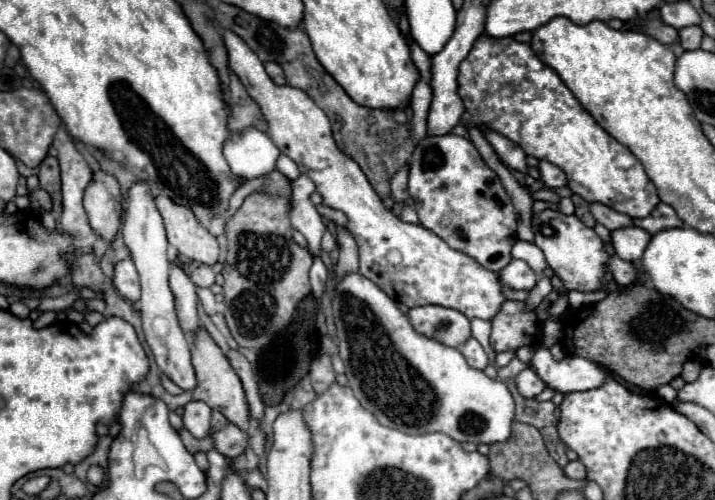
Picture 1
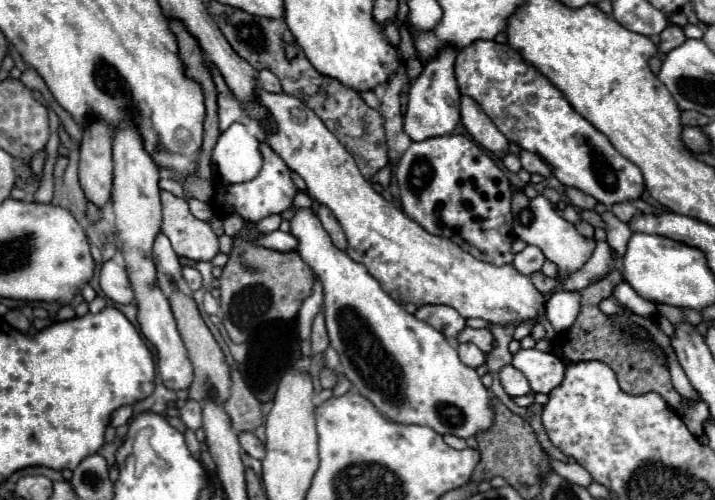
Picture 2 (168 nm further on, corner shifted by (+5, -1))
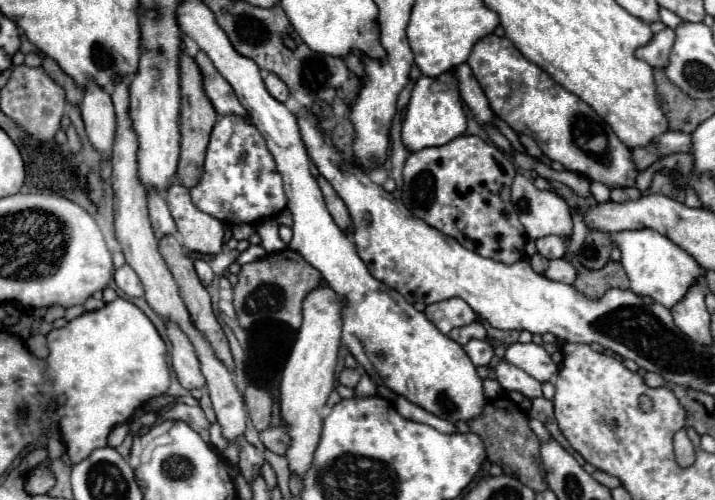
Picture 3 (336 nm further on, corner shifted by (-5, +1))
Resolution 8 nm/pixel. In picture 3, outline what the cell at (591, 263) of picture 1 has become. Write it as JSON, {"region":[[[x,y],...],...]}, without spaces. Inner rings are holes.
{"region":[[[516,174],[512,182],[512,202],[530,238],[536,240],[550,234],[568,238],[572,234],[568,204],[554,192],[538,190],[534,182],[522,174]]]}

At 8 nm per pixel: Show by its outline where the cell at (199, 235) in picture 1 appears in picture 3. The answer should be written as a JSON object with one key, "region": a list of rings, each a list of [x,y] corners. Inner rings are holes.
{"region":[[[172,184],[168,188],[166,202],[170,206],[172,218],[176,222],[182,244],[200,254],[218,254],[224,248],[224,226],[218,218],[200,212],[192,198],[190,190],[182,184]]]}

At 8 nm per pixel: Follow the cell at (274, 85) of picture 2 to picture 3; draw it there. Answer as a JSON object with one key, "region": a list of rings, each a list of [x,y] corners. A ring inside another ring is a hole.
{"region":[[[266,74],[264,84],[266,84],[266,90],[270,92],[270,96],[272,96],[272,98],[276,98],[278,102],[286,102],[286,100],[288,100],[290,92],[288,92],[286,84],[284,84],[276,74]]]}

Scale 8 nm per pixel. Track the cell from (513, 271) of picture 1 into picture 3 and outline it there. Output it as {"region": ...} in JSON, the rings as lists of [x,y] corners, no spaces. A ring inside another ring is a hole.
{"region":[[[550,234],[546,238],[538,238],[536,240],[536,248],[546,258],[562,258],[564,252],[566,252],[564,240],[558,238],[558,236],[554,236],[554,234]]]}

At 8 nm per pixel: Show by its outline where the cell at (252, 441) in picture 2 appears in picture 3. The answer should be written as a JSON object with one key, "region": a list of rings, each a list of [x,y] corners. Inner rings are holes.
{"region":[[[276,426],[276,428],[268,428],[264,432],[260,432],[260,440],[264,442],[264,446],[280,456],[286,454],[288,446],[290,446],[290,436],[286,434],[286,430],[282,426]]]}

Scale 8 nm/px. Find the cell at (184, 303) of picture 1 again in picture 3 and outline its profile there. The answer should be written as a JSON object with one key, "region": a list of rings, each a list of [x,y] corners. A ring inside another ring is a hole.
{"region":[[[154,188],[148,190],[148,212],[150,212],[150,222],[156,238],[162,238],[166,234],[176,234],[176,224],[166,206],[164,192],[158,192]]]}

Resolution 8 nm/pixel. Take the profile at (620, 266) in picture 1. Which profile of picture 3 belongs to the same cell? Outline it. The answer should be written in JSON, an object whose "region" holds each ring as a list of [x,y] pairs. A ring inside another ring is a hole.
{"region":[[[558,258],[558,260],[550,260],[544,276],[550,278],[550,280],[564,282],[564,284],[574,284],[578,270],[572,264],[568,264],[564,258]]]}

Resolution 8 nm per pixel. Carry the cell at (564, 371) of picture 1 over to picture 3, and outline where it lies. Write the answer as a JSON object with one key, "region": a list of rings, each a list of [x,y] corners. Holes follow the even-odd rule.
{"region":[[[514,342],[514,344],[506,346],[504,360],[518,366],[524,372],[528,372],[538,382],[548,382],[558,372],[558,366],[552,362],[550,354],[534,342],[530,342],[530,344]]]}

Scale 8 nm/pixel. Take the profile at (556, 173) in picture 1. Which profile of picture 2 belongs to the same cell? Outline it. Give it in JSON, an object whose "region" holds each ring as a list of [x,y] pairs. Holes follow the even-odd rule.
{"region":[[[522,150],[520,162],[522,162],[522,168],[528,170],[530,174],[540,174],[540,176],[544,176],[544,178],[550,178],[550,176],[552,176],[548,164],[546,164],[540,156],[536,156],[536,154],[532,154],[532,152]]]}

